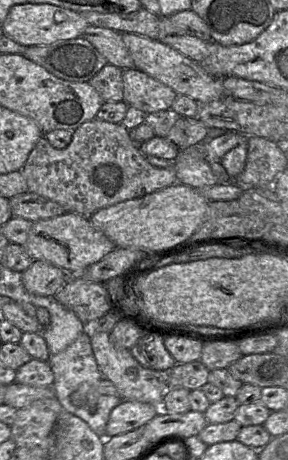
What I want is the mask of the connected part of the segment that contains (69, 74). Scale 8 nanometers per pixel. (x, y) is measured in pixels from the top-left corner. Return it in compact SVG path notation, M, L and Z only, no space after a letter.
M83 37L62 40L50 45L29 46L22 55L54 76L71 82L88 82L109 64Z

